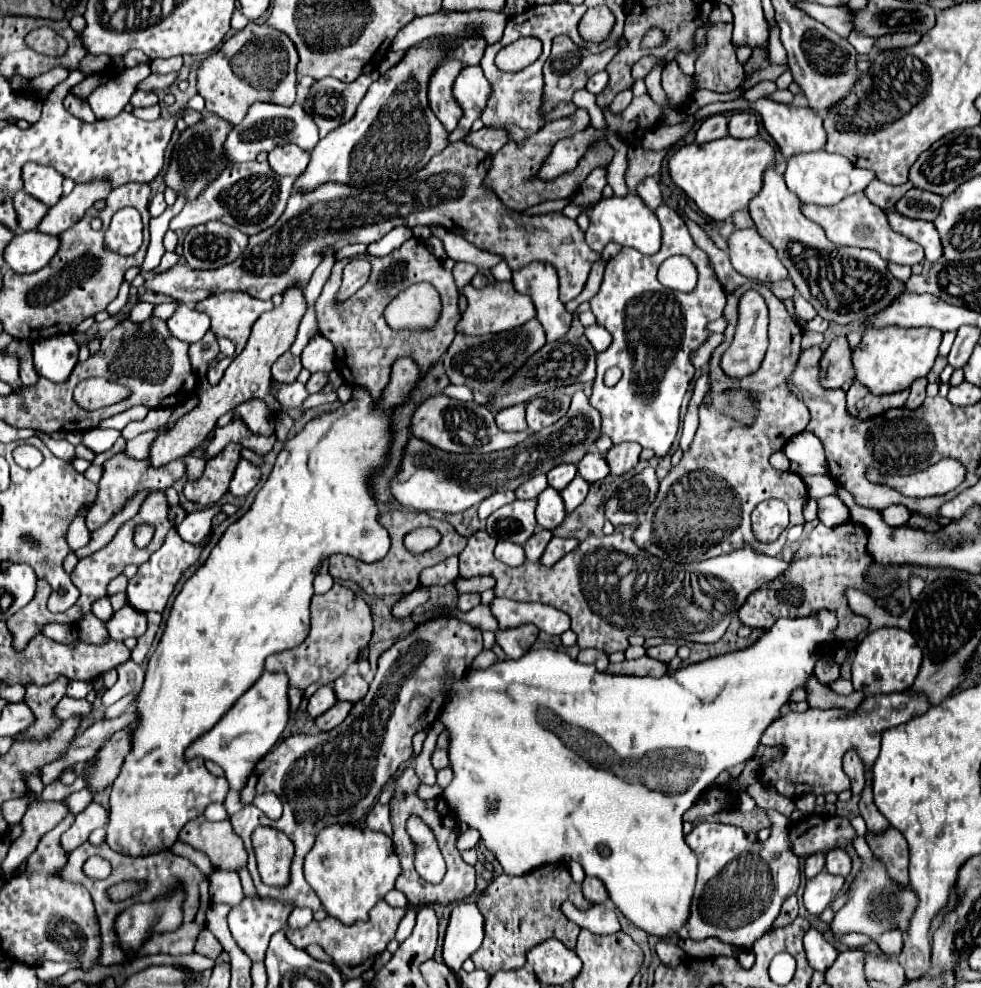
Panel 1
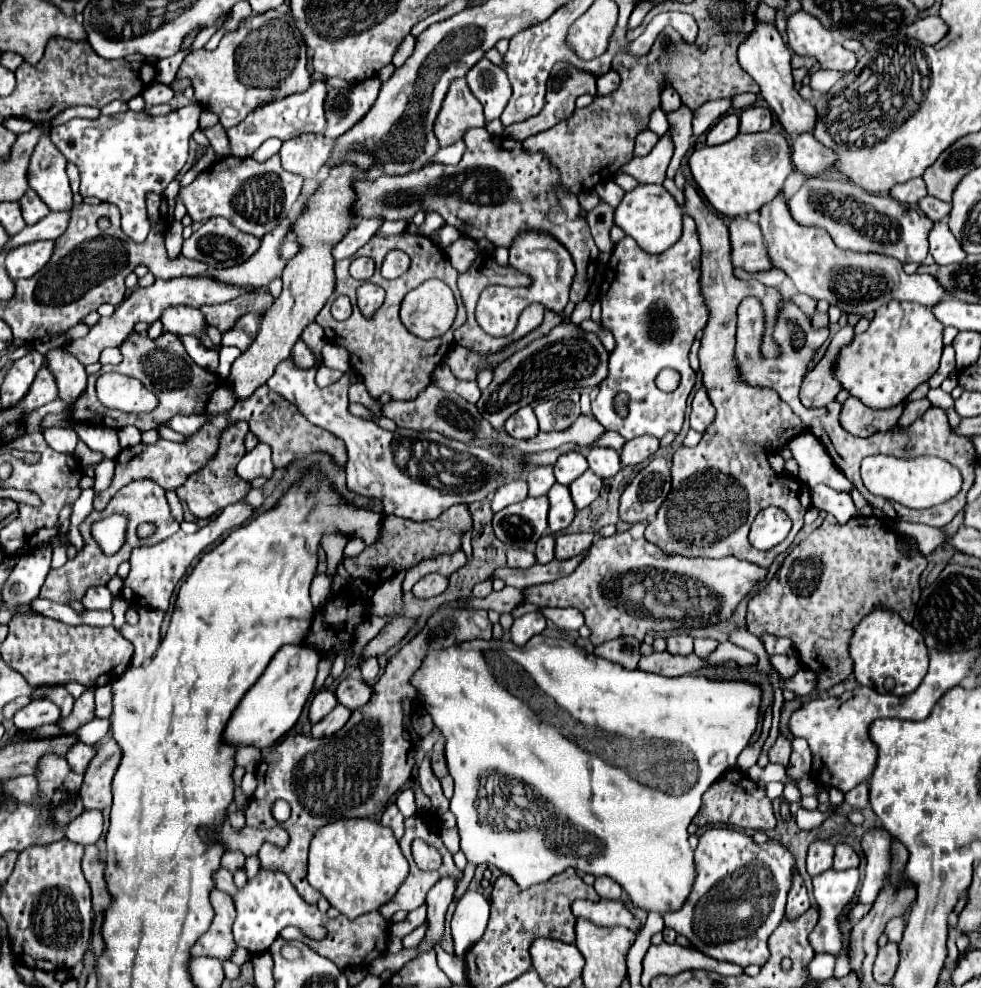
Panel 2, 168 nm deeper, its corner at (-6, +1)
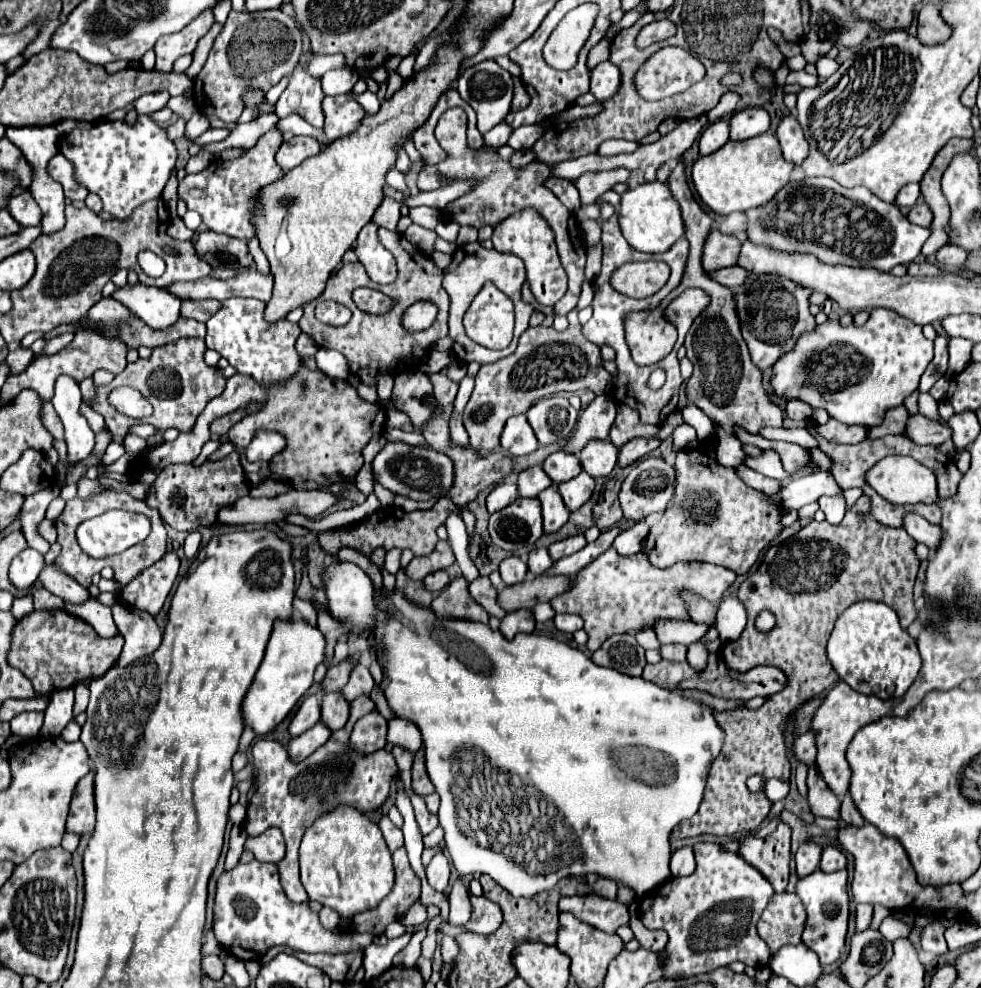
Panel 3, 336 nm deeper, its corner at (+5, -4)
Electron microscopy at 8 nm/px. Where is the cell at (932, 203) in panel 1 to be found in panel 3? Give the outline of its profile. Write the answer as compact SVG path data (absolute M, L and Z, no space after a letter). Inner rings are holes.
M917 203L911 211L909 211L909 221L915 223L915 225L921 225L921 227L929 227L931 225L931 219L933 219L933 213L929 211L929 207L925 203Z

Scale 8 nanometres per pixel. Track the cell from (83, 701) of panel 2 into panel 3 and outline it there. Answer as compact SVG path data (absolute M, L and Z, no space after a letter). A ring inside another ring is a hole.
M75 685L75 705L73 705L73 717L83 713L89 703L89 687L87 685Z

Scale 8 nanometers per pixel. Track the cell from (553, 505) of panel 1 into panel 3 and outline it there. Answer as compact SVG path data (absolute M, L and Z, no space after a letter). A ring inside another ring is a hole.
M555 485L547 487L547 491L543 491L543 495L539 495L539 501L543 507L543 531L545 533L559 531L569 517L569 509L565 507L557 487Z

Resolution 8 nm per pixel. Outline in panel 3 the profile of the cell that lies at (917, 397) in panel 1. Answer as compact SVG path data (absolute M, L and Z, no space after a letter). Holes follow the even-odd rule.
M903 405L897 409L891 409L891 411L887 411L885 421L879 427L869 427L869 437L877 439L877 437L885 437L885 435L905 433L907 419L909 419L909 411Z

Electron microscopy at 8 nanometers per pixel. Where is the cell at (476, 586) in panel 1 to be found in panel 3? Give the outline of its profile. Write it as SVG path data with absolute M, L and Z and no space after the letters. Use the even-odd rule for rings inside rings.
M609 529L605 531L597 541L593 543L587 543L587 547L583 547L583 551L577 551L575 555L571 557L565 557L565 559L559 559L557 563L553 563L553 567L549 571L545 571L543 575L577 575L577 571L591 563L597 555L601 555L607 547L613 545L613 539L621 533L621 529Z

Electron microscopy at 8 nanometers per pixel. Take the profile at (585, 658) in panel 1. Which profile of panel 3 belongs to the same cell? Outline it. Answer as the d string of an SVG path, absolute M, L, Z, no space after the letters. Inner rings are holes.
M623 633L609 637L595 653L591 653L591 659L595 665L611 667L625 675L639 677L645 667L643 653L645 651L637 645L635 637L631 633Z

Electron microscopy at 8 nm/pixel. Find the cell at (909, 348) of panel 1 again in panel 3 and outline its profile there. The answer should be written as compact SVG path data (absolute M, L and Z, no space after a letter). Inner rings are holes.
M875 309L869 315L869 321L861 327L849 325L843 327L839 321L827 321L819 325L813 333L801 335L799 343L793 351L783 355L779 363L773 367L773 389L779 397L785 399L803 399L811 403L815 409L827 409L827 413L847 425L869 425L875 427L883 423L885 411L899 407L905 397L909 397L927 369L929 361L933 359L933 341L929 341L921 325L911 323L909 319L903 319L901 315L895 315L895 311L887 309Z

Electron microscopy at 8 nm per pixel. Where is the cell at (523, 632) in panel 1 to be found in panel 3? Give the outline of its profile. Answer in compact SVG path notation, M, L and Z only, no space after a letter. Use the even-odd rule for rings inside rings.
M529 609L507 613L501 619L501 627L499 627L505 639L513 639L517 633L533 633L533 629L535 629L535 617Z

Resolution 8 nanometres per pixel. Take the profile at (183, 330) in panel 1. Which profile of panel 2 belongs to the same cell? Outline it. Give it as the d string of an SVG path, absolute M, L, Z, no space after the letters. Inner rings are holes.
M170 306L162 312L160 316L162 326L168 332L174 334L194 334L202 340L202 344L206 348L219 352L221 346L212 343L210 338L206 338L204 326L206 326L206 318L202 318L202 312L198 308L190 308L190 306Z

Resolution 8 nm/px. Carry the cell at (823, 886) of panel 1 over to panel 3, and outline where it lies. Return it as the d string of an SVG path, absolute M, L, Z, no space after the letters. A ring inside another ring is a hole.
M817 869L811 875L807 875L805 879L799 879L795 891L807 911L803 943L819 955L821 965L835 963L841 957L841 951L845 947L845 935L847 935L847 919L849 919L847 871L823 873L821 869Z

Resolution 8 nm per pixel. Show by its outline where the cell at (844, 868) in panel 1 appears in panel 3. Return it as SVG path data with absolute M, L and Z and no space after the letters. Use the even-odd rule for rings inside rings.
M827 845L823 847L823 855L821 855L821 865L819 865L825 873L833 873L833 871L839 871L839 869L845 869L847 867L847 857L841 849L833 847L833 845Z

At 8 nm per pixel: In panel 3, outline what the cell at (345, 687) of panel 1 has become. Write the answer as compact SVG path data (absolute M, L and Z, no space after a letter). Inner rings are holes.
M341 691L325 693L321 703L321 721L331 729L341 729L349 719L349 701L343 697Z

